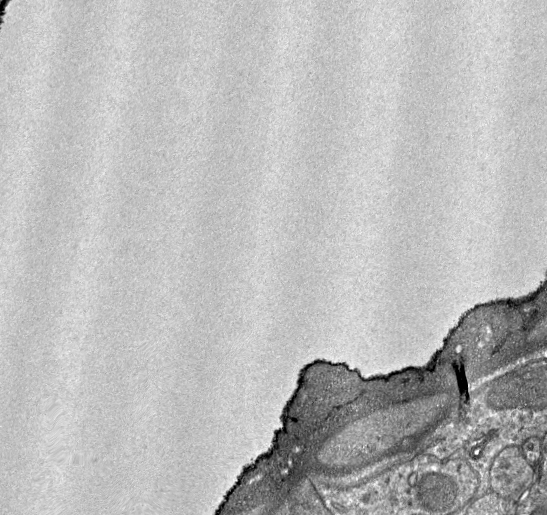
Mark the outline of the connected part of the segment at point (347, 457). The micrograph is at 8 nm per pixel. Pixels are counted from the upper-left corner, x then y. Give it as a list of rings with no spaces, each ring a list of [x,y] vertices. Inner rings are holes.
[[[438,393],[375,411],[349,424],[327,442],[318,453],[326,471],[344,472],[371,463],[391,452],[409,448],[437,424],[452,404],[452,396]]]

